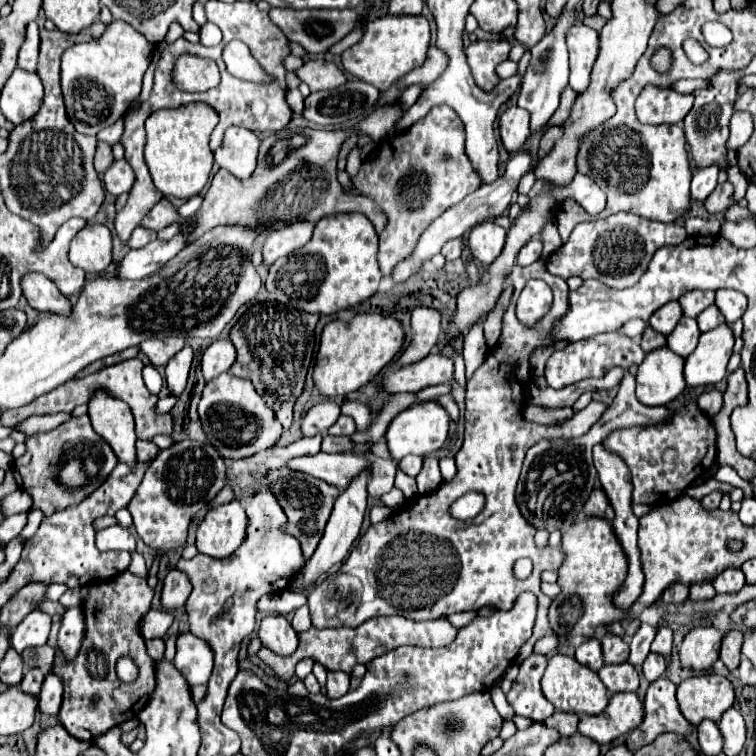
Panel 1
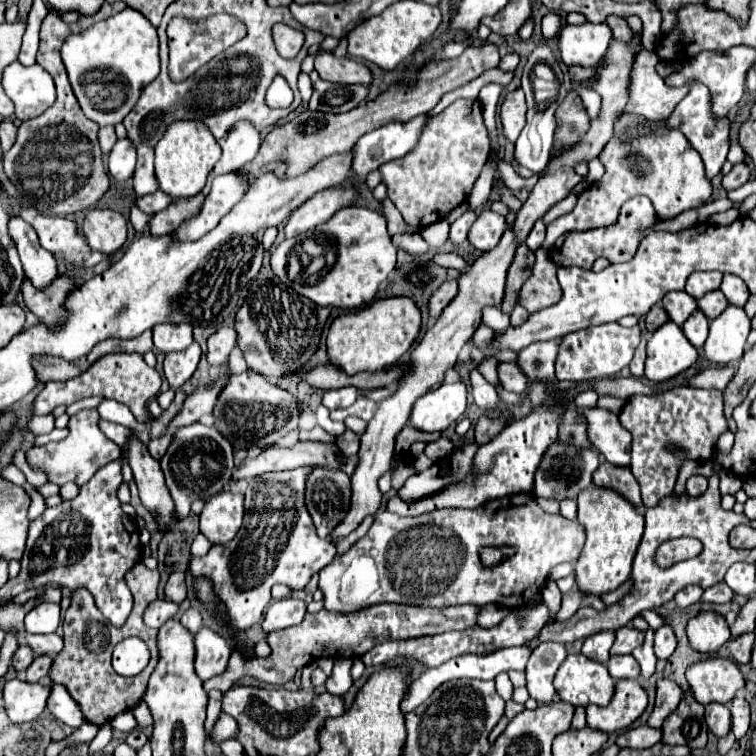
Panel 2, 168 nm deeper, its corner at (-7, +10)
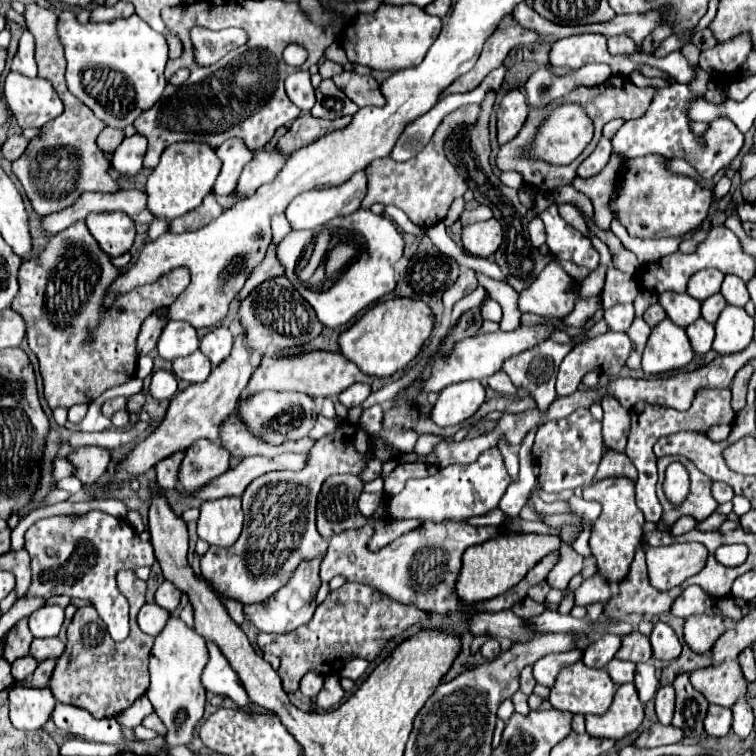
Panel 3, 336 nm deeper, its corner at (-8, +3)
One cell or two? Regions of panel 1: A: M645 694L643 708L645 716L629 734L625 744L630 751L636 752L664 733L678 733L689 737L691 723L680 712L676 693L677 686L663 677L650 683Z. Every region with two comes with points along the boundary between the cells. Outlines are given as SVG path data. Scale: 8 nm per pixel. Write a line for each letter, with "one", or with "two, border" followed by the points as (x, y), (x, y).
A: one

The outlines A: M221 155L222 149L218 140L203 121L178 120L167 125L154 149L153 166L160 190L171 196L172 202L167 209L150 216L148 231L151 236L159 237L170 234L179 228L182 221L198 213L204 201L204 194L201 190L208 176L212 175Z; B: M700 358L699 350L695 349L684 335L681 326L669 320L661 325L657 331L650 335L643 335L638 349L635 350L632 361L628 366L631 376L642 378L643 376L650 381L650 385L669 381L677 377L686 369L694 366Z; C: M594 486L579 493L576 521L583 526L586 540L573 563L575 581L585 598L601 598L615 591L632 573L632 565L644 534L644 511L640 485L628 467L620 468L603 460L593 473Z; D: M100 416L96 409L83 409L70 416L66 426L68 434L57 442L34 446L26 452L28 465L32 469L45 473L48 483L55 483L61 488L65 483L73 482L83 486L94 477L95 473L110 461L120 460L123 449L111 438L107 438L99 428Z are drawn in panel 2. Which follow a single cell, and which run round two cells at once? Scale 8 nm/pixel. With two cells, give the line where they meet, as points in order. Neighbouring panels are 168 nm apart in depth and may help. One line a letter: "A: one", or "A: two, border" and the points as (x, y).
A: two, border (200, 192), (186, 196), (172, 200)
B: two, border (647, 335), (643, 363), (644, 375)
C: two, border (594, 486), (610, 488), (620, 494), (643, 515)
D: one

